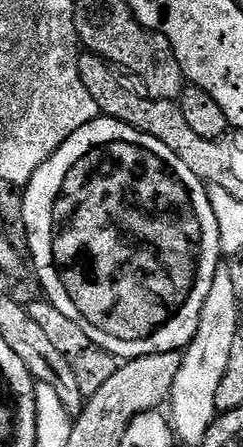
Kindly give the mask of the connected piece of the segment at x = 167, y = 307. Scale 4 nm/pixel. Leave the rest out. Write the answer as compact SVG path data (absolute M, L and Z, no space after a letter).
M100 116L94 118L85 128L77 128L61 148L33 176L23 190L23 223L27 229L25 246L31 249L31 258L35 261L35 274L43 285L46 301L61 312L61 316L69 316L93 344L105 348L105 352L115 355L120 360L144 358L150 354L182 351L195 338L201 310L205 308L205 298L209 296L209 288L213 288L213 276L221 265L219 249L219 229L215 204L208 187L189 169L189 164L173 152L173 148L165 148L161 140L148 134L134 130L129 124L118 122L115 118Z

